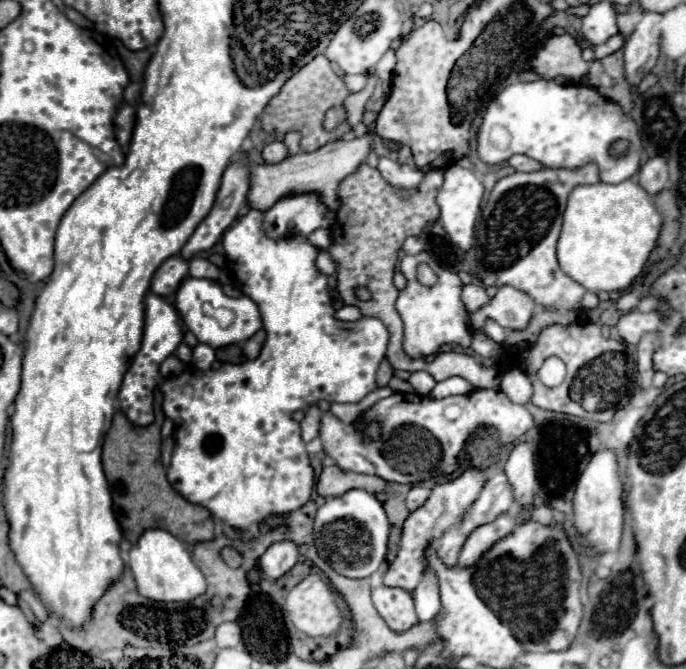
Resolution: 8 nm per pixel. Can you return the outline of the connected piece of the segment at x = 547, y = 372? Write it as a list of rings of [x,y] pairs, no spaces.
[[[555,356],[547,358],[539,370],[539,380],[545,386],[559,386],[563,378],[565,378],[565,364]]]

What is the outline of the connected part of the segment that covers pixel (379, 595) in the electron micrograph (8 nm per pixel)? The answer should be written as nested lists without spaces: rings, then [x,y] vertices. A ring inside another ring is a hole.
[[[381,584],[371,590],[371,598],[377,612],[385,618],[391,630],[403,632],[417,624],[413,600],[403,588],[389,588]]]

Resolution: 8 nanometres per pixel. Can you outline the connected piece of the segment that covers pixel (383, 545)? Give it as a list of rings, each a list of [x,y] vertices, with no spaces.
[[[349,490],[343,496],[327,498],[315,514],[315,546],[319,556],[341,576],[367,578],[387,556],[389,520],[379,500],[365,490]]]

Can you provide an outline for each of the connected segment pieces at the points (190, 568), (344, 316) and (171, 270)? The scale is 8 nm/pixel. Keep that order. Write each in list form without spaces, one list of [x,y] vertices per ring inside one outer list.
[[[151,528],[141,534],[137,544],[129,550],[127,564],[133,572],[139,594],[145,598],[151,598],[151,600],[189,602],[189,600],[201,596],[207,588],[205,576],[191,560],[183,542],[179,538],[175,538],[171,532],[161,530],[161,528]]]
[[[343,306],[341,310],[337,310],[335,312],[335,318],[337,320],[345,320],[345,322],[355,322],[355,320],[359,320],[361,318],[361,312],[359,312],[359,308],[355,308],[355,306]]]
[[[179,254],[167,258],[155,272],[153,282],[151,282],[151,292],[159,294],[159,296],[169,296],[173,294],[179,284],[183,282],[183,278],[189,272],[189,260],[181,258]]]

